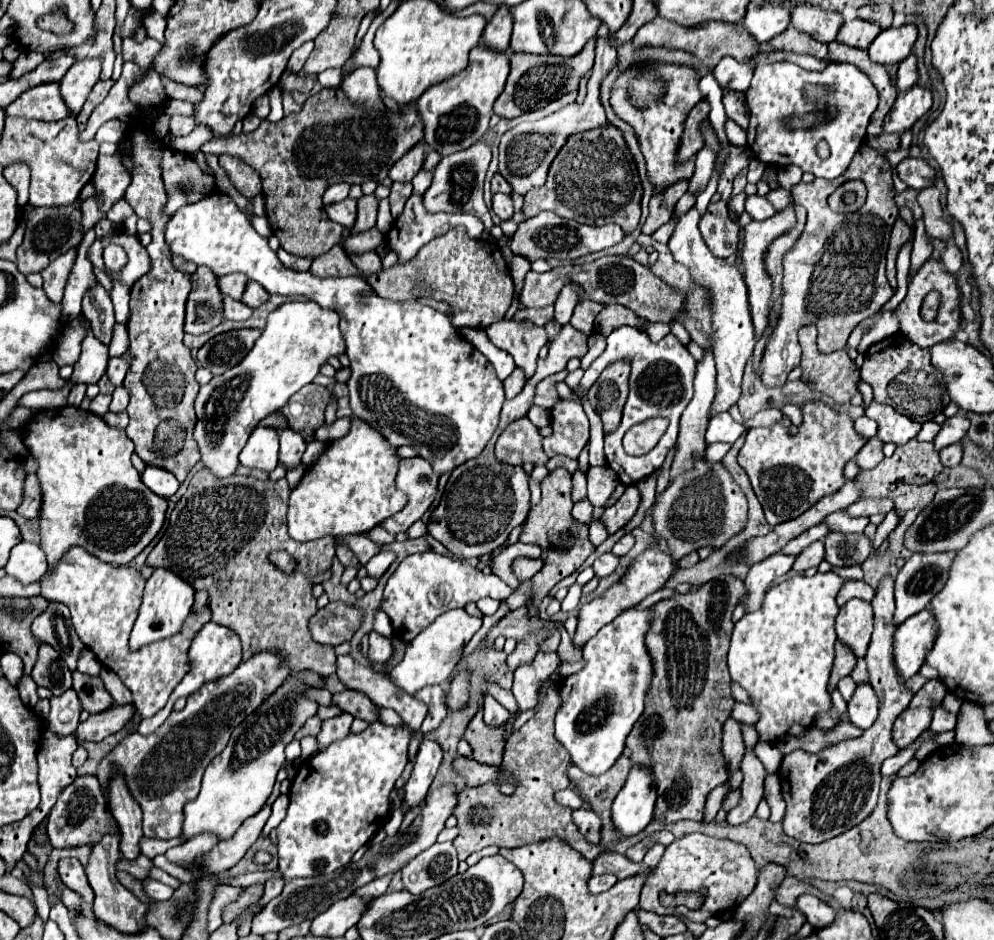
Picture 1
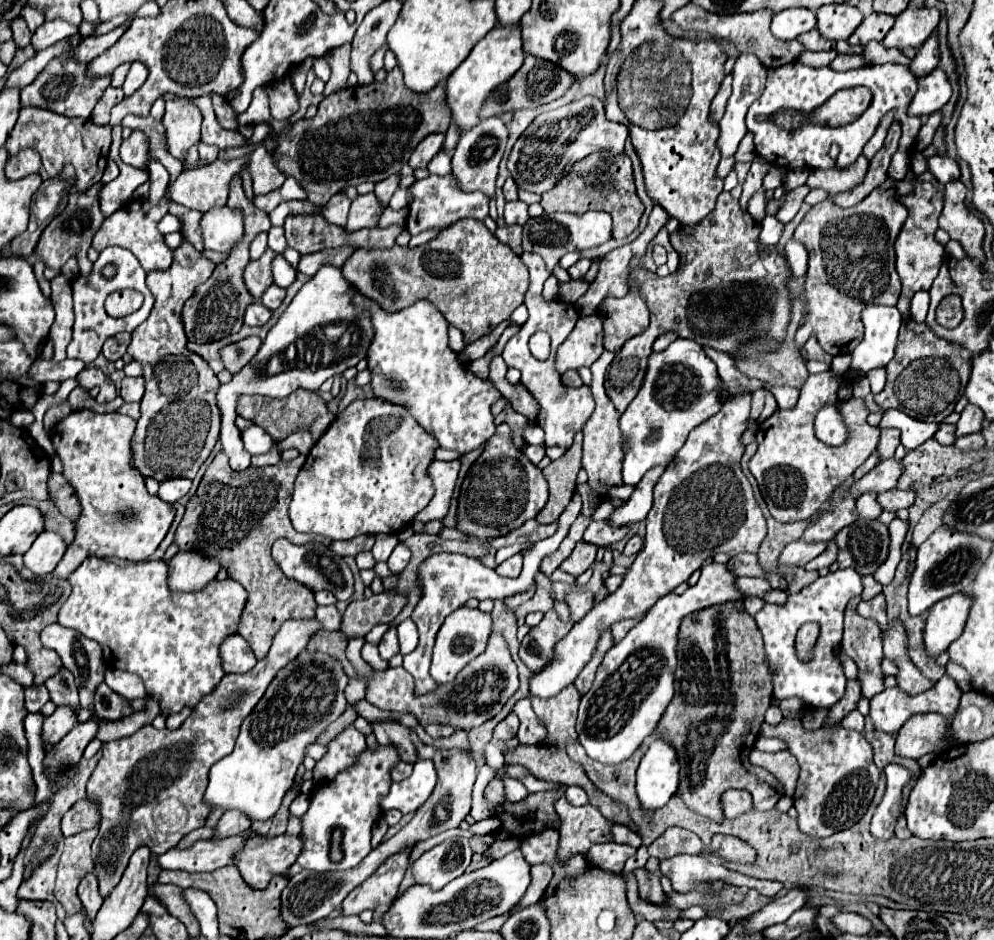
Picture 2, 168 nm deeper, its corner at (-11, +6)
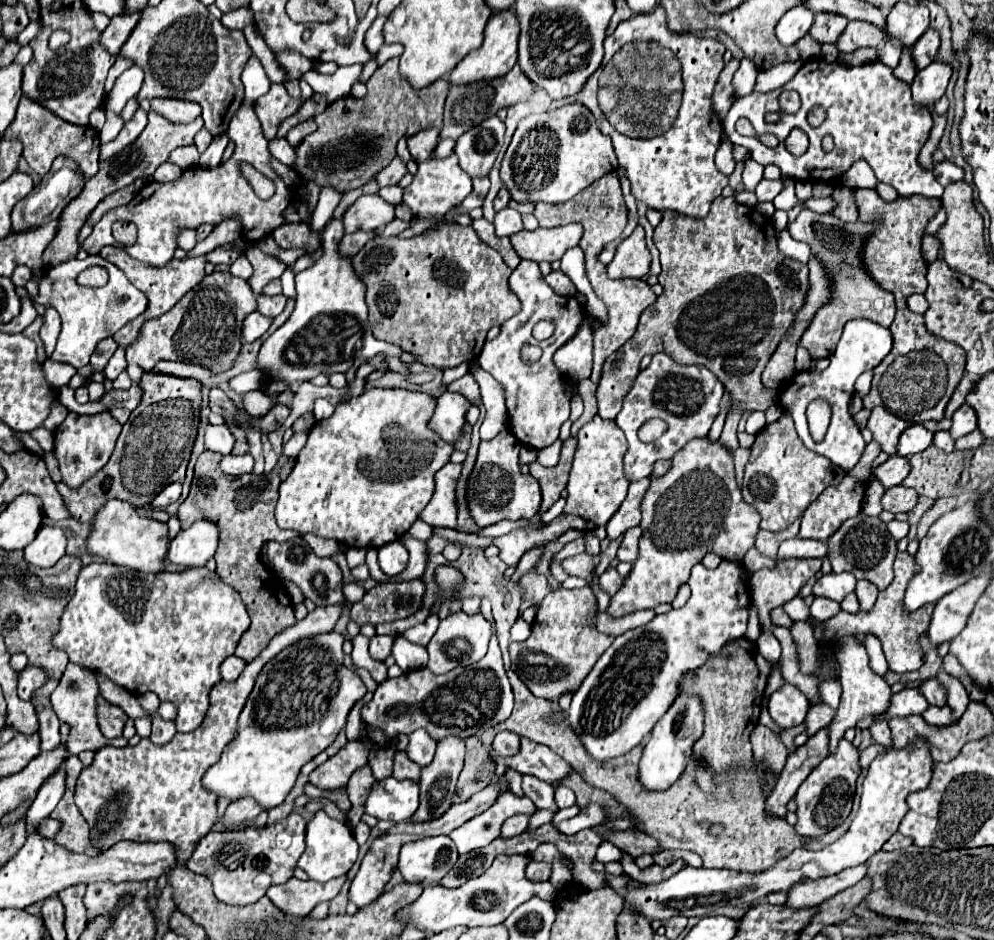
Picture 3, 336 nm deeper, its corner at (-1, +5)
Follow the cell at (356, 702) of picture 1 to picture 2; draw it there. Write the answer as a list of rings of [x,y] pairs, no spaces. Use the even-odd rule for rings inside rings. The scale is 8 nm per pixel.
[[[385,721],[385,723],[373,723],[373,733],[381,745],[391,743],[399,751],[399,759],[405,763],[415,763],[415,743],[411,741],[409,729],[399,725],[397,721]]]

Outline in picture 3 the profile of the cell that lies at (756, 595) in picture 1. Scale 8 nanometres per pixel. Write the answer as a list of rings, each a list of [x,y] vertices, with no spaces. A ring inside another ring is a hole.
[[[791,538],[781,542],[779,546],[779,560],[787,558],[823,558],[827,554],[827,542],[821,540],[803,540]]]

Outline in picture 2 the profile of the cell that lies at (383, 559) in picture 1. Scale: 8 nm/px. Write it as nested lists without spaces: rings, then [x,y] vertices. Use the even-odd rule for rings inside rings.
[[[399,543],[399,545],[393,549],[393,553],[391,553],[387,565],[389,565],[389,569],[397,575],[397,573],[401,573],[401,571],[407,567],[409,559],[411,559],[411,551],[409,551],[409,547],[407,547],[405,543]]]

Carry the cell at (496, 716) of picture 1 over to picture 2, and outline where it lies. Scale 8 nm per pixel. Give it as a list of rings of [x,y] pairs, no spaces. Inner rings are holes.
[[[509,713],[507,719],[503,719],[497,727],[495,727],[495,733],[493,733],[493,739],[497,743],[505,743],[509,741],[511,737],[517,735],[517,729],[519,729],[519,719],[515,713]]]

